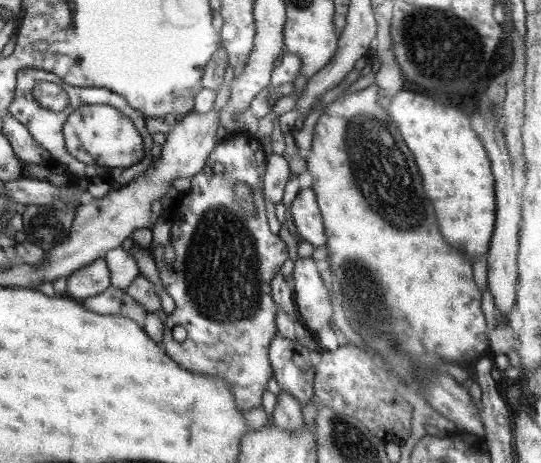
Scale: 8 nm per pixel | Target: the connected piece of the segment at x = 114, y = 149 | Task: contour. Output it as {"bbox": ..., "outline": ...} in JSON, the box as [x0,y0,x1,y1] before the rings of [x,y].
{"bbox":[63,104,143,168],"outline":[[[107,104],[79,106],[63,124],[65,148],[77,160],[88,165],[129,168],[143,160],[143,137],[129,117]]]}

